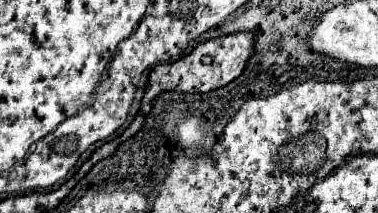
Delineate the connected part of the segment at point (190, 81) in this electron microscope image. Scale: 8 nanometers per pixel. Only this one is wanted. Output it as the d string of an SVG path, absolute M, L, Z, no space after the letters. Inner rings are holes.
M252 33L222 35L222 37L216 37L216 39L208 39L208 41L204 41L204 43L198 43L196 49L194 49L190 55L178 59L176 63L158 65L158 67L153 69L149 74L149 81L144 96L141 99L140 110L130 126L117 139L106 142L101 148L94 151L91 157L82 164L72 178L72 181L65 182L58 189L64 187L67 196L74 185L76 185L100 159L112 155L112 153L116 151L116 147L133 137L143 127L145 116L152 108L152 101L161 93L166 91L178 91L178 93L208 93L208 91L214 91L214 89L218 89L218 87L224 87L224 85L228 85L230 81L234 81L236 77L240 77L242 71L246 69L248 59L254 55L254 39L256 39L256 35L252 35ZM160 69L162 69L162 73L160 73ZM166 79L168 79L168 83L166 83Z

